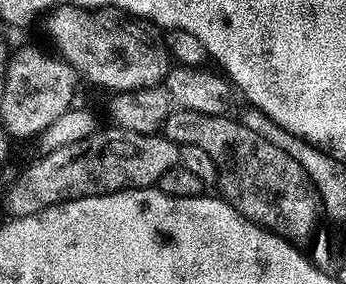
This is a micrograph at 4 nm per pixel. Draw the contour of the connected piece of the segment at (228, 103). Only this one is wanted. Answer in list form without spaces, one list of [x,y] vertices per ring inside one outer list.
[[[172,68],[164,81],[145,90],[126,90],[111,95],[108,110],[117,127],[139,134],[155,134],[164,121],[179,110],[193,110],[210,116],[225,116],[232,106],[234,87],[227,77],[211,74],[208,68]]]

